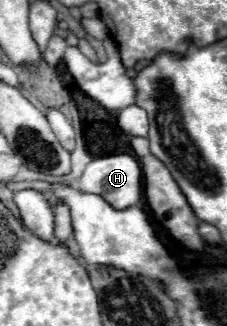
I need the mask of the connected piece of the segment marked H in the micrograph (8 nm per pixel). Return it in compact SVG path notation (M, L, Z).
M130 154L96 158L86 166L80 190L102 196L116 210L138 206L142 204L142 170Z

